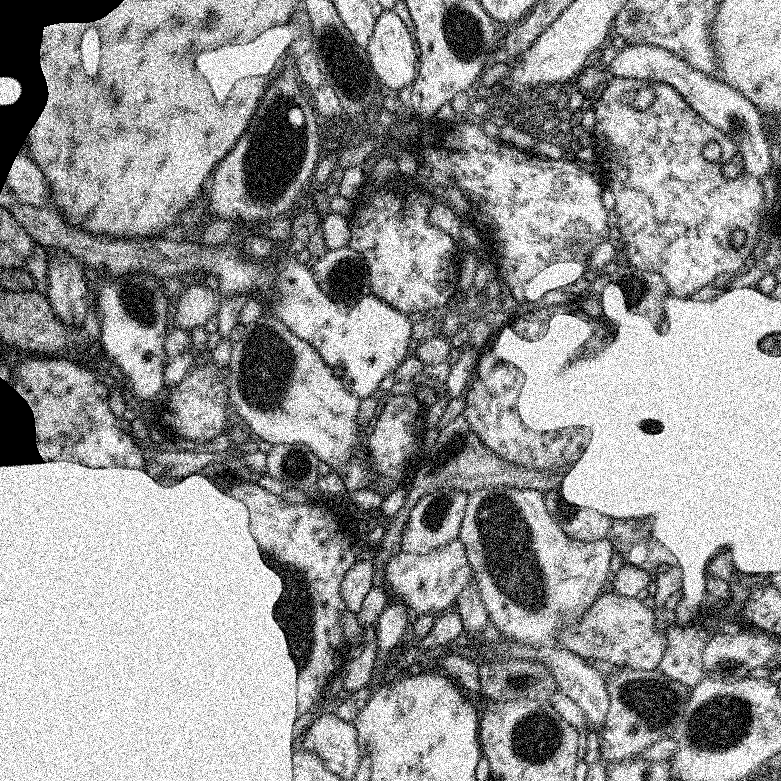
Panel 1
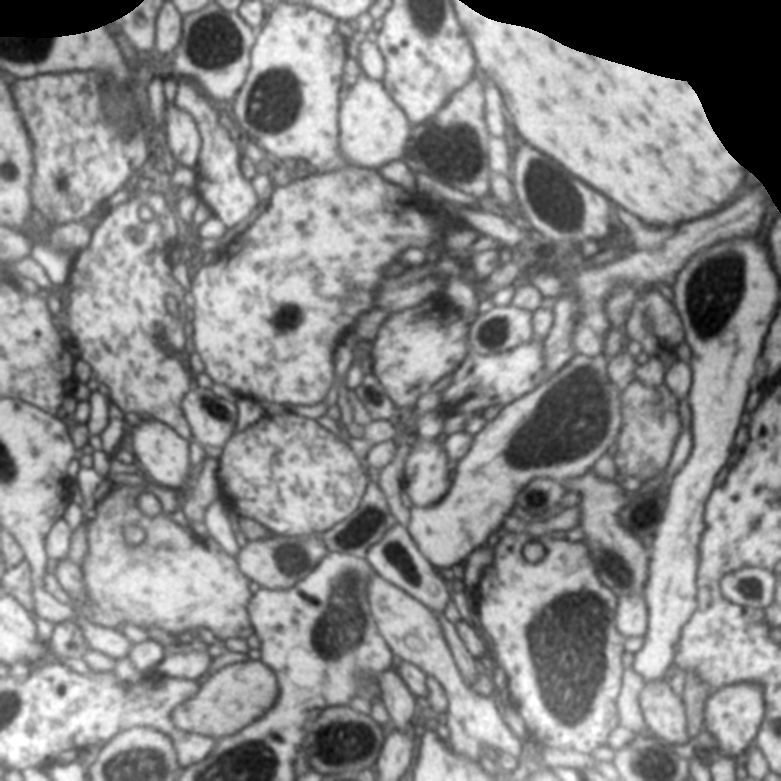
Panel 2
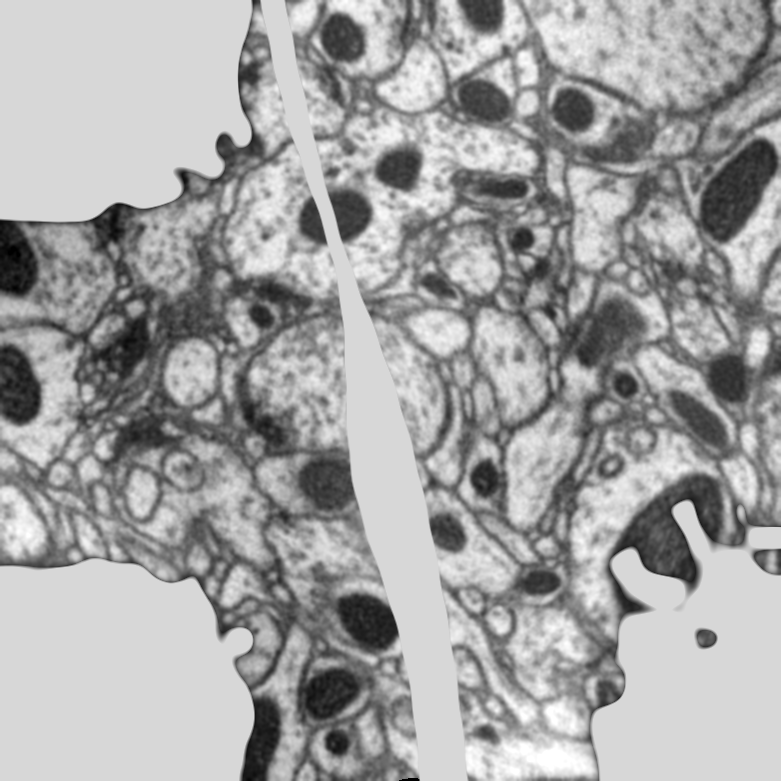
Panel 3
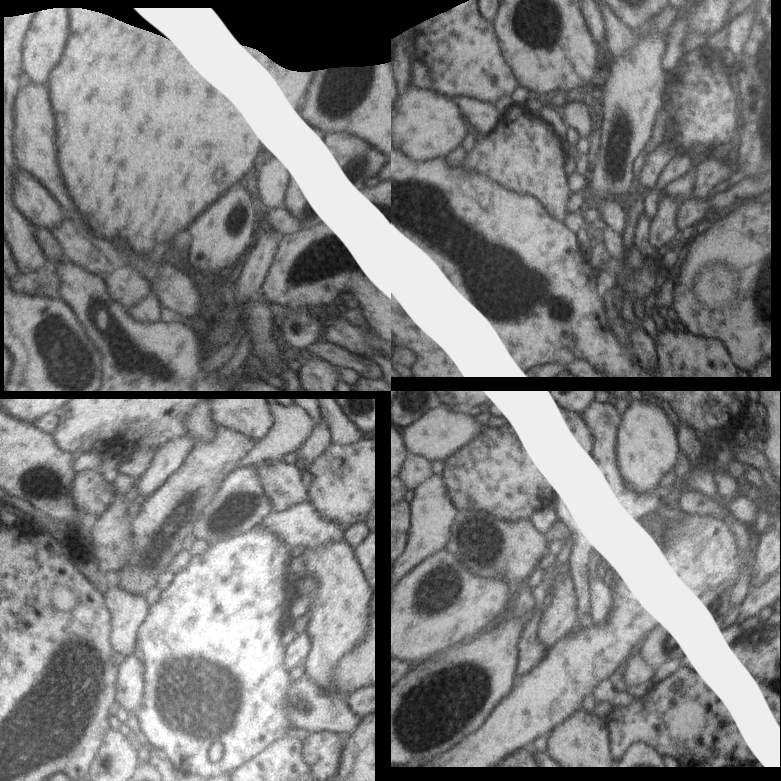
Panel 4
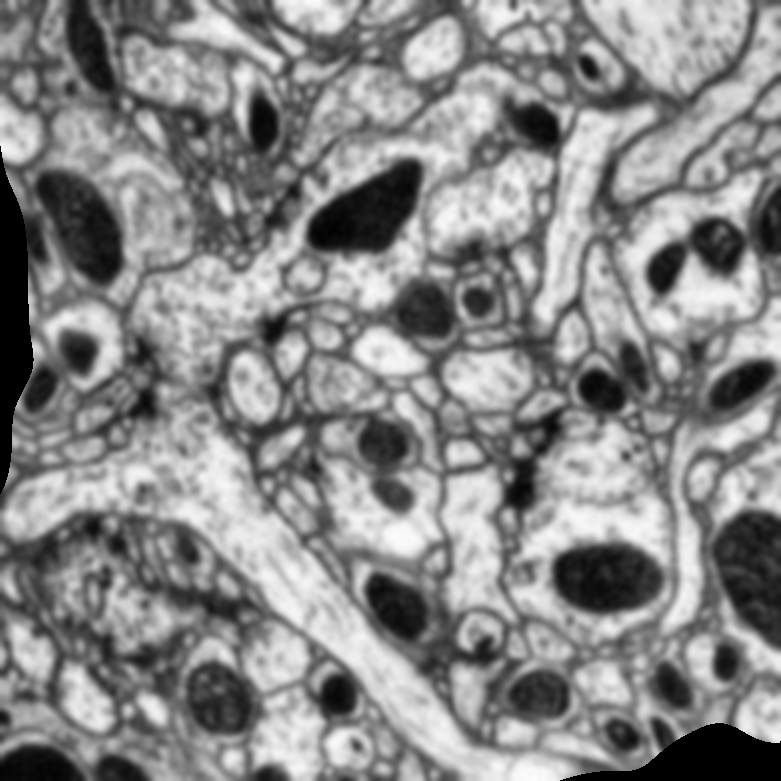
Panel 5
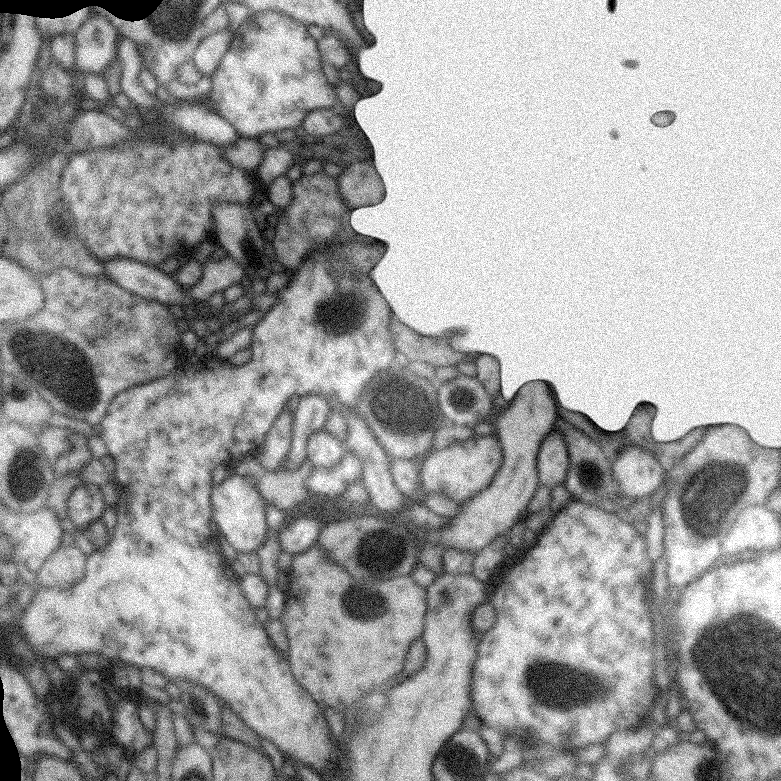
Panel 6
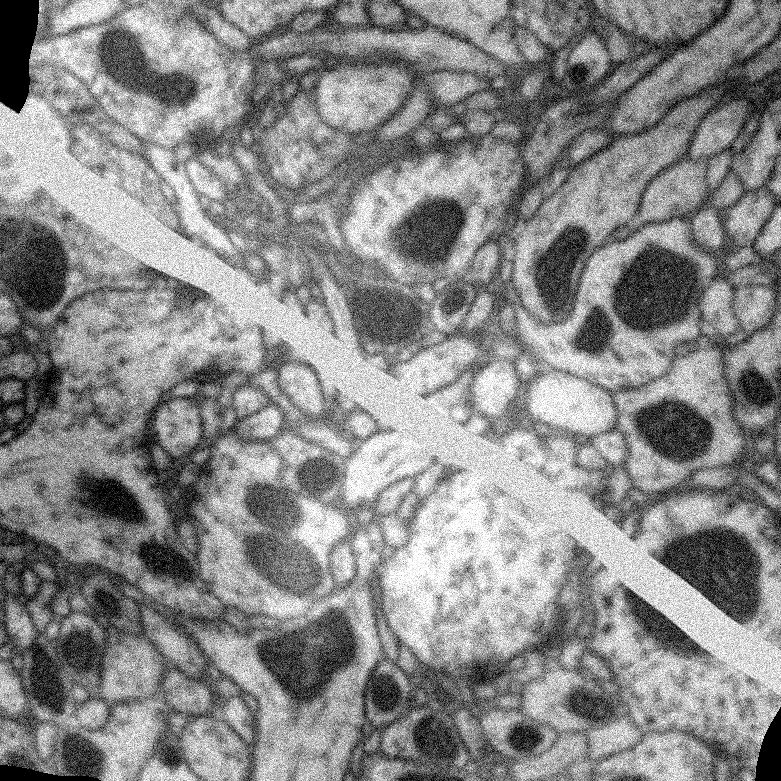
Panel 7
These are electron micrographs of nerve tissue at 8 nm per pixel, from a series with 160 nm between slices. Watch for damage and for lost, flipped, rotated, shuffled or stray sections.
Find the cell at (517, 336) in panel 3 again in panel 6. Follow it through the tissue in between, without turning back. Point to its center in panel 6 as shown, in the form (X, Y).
(463, 470)

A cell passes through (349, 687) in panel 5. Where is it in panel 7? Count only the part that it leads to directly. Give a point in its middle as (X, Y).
(188, 697)

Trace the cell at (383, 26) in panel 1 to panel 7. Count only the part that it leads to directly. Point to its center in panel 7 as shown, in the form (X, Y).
(358, 97)

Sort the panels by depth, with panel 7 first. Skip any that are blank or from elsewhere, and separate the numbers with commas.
7, 6, 5, 4, 3, 2, 1

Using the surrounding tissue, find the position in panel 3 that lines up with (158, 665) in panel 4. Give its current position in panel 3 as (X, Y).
(706, 506)

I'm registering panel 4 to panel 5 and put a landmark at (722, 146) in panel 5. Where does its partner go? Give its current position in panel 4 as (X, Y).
(113, 276)

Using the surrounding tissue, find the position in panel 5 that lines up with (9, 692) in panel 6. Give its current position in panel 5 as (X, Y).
(11, 562)

